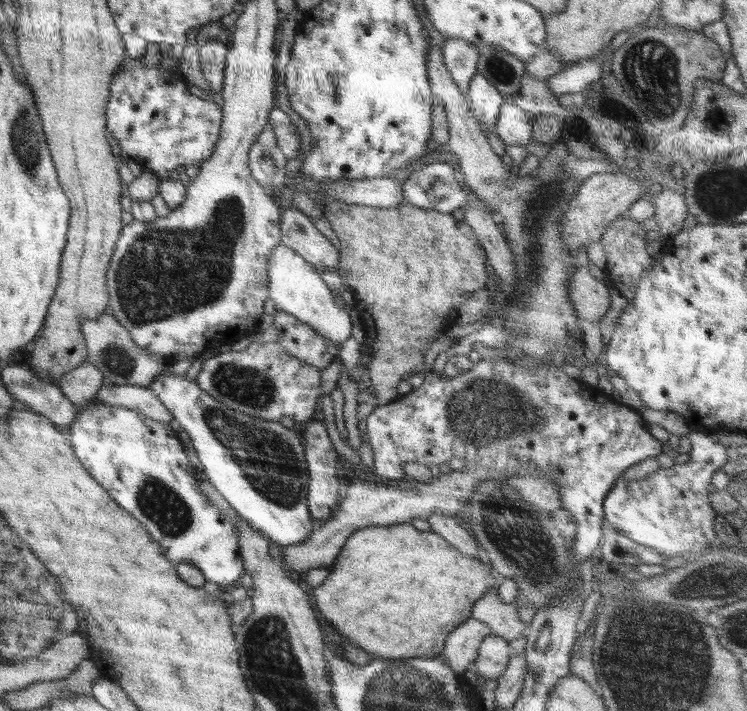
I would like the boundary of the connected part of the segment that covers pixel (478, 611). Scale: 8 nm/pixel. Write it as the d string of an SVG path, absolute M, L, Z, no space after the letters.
M491 589L472 607L471 617L490 626L492 634L507 641L516 640L528 632L528 627L518 618L514 604L498 599L499 592Z

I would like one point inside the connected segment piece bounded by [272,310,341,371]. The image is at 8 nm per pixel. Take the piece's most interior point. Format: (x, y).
(298, 339)

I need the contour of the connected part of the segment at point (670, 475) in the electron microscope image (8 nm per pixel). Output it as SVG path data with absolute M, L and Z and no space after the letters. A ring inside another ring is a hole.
M692 429L688 436L692 444L688 461L669 468L660 467L643 479L628 481L620 476L603 502L605 519L614 529L622 532L633 542L656 550L666 559L690 554L699 556L716 538L714 520L717 514L710 506L709 489L712 475L722 468L731 456L728 449L720 444L718 435L711 431Z

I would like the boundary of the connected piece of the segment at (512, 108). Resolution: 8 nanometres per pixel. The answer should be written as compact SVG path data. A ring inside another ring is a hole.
M507 100L500 110L495 132L504 143L516 147L526 145L534 130L534 114L522 111L516 104Z

